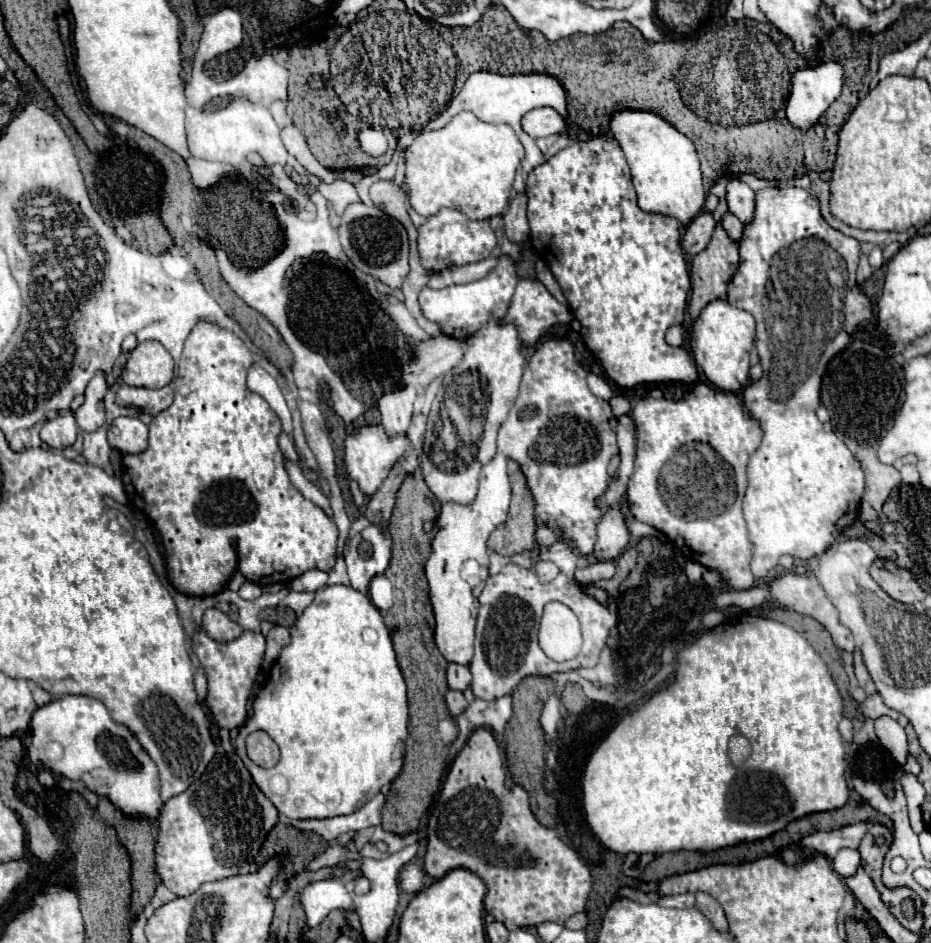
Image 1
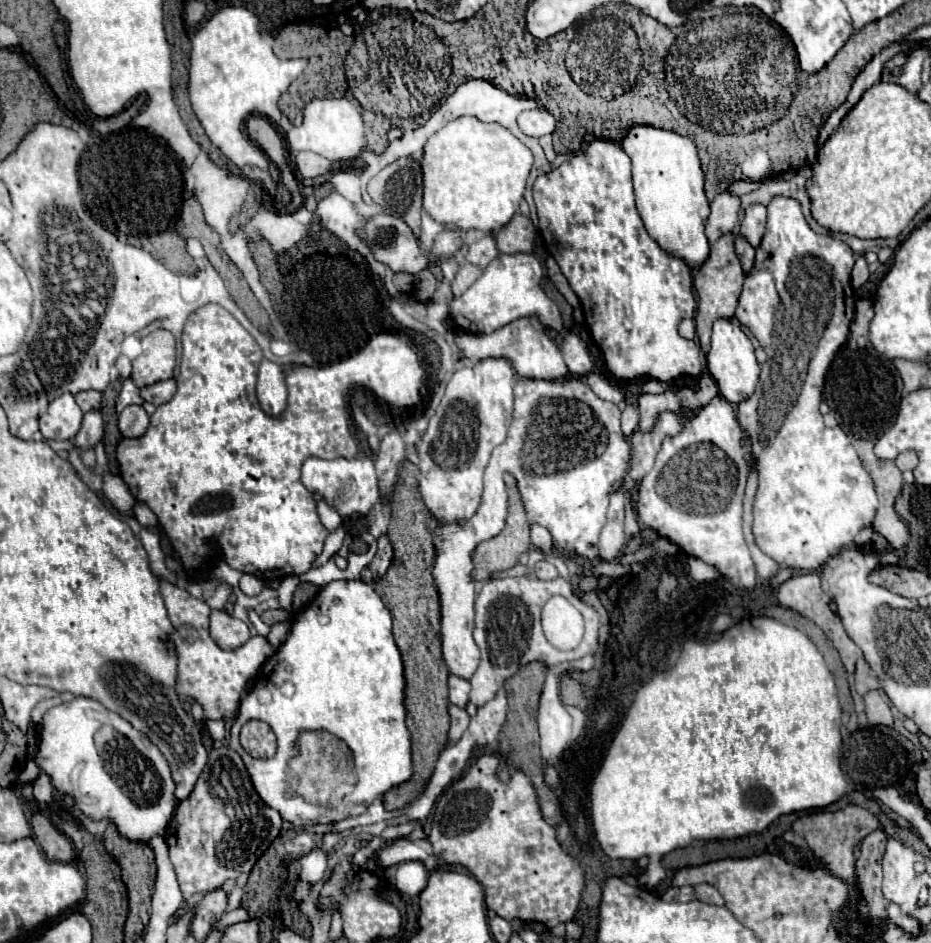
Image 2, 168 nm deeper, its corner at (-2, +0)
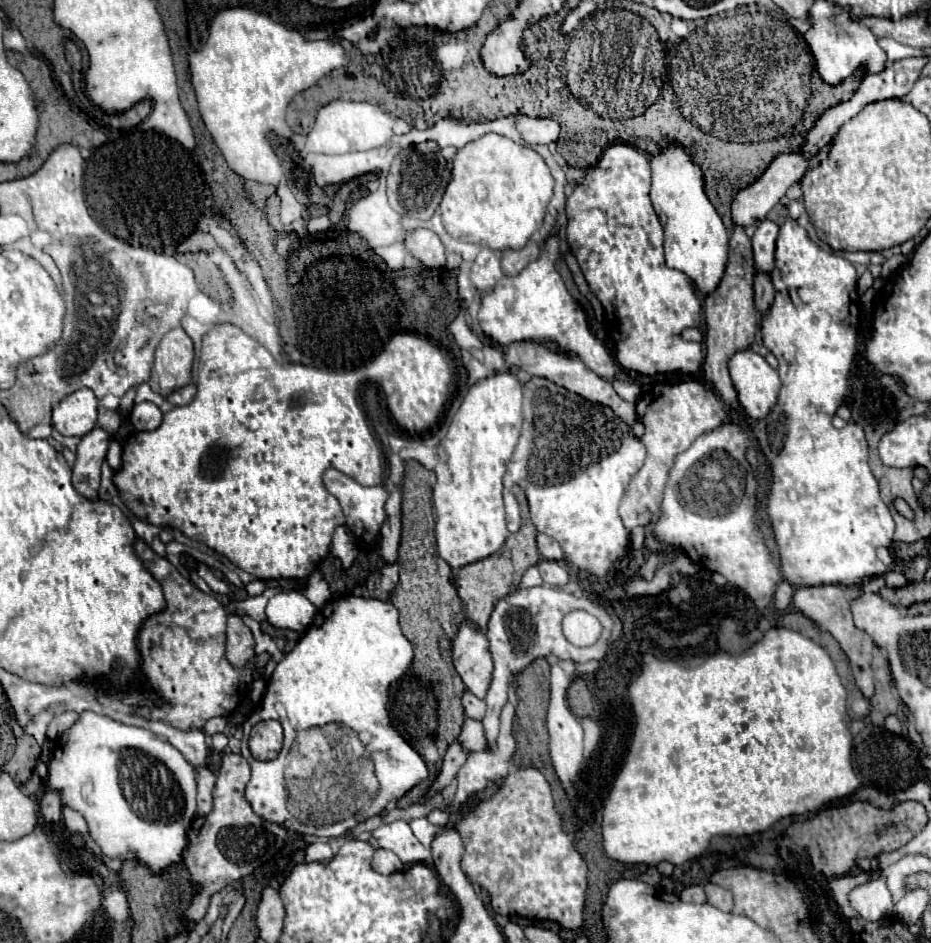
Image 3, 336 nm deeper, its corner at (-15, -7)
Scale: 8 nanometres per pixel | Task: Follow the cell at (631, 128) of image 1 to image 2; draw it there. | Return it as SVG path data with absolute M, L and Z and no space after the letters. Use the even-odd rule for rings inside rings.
M632 126L622 140L622 148L632 160L636 208L648 234L666 252L680 256L686 264L698 268L710 254L710 244L704 234L704 220L710 206L704 194L704 176L696 144L686 136L662 128Z

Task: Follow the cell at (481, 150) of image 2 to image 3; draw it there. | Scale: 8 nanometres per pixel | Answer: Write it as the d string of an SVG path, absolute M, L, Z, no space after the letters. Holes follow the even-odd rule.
M487 133L467 143L453 159L453 179L441 201L443 225L449 235L493 251L519 249L541 229L547 203L553 197L549 167L531 147Z

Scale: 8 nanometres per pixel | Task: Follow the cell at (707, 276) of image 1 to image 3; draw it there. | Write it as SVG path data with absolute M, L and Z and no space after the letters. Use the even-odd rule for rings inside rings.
M735 225L733 237L729 241L729 263L725 269L725 275L719 283L719 287L705 297L705 361L703 361L703 375L713 383L717 393L721 395L723 403L735 411L739 407L737 401L737 391L731 383L729 375L729 359L743 349L749 349L755 341L755 331L757 331L757 321L759 313L753 303L753 249L751 241L745 235L745 229Z

